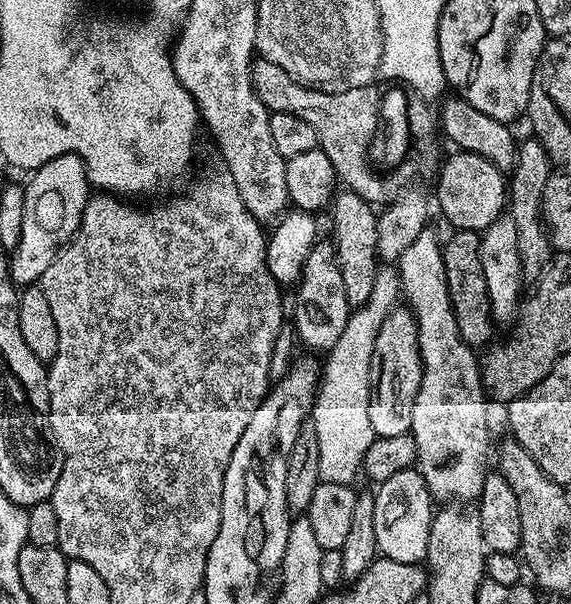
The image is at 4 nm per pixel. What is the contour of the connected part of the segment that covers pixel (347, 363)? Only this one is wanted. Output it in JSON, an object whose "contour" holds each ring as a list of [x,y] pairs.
{"contour":[[[391,261],[380,262],[377,269],[377,278],[375,278],[373,289],[369,293],[369,301],[365,301],[365,305],[352,310],[350,318],[346,321],[344,332],[341,333],[330,350],[326,352],[321,367],[319,390],[316,392],[311,414],[317,439],[320,442],[320,468],[318,473],[320,480],[324,483],[352,484],[355,481],[355,475],[360,474],[365,451],[369,449],[369,445],[377,437],[369,418],[373,345],[376,344],[377,333],[380,332],[385,317],[389,317],[389,313],[395,310],[400,299],[401,284],[398,266]]]}

